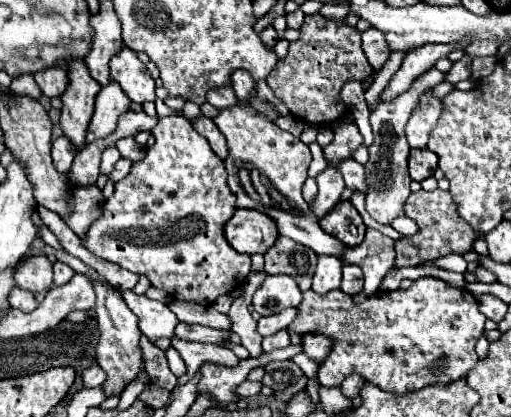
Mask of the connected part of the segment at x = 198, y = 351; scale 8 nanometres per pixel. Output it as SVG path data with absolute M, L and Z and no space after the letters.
M177 336L171 338L173 348L179 352L183 362L187 364L187 374L179 378L179 384L185 384L191 380L191 376L201 368L199 364L213 362L213 364L223 364L223 366L235 366L239 358L233 354L233 350L217 346L217 344L201 344L201 342L183 342L177 340Z

